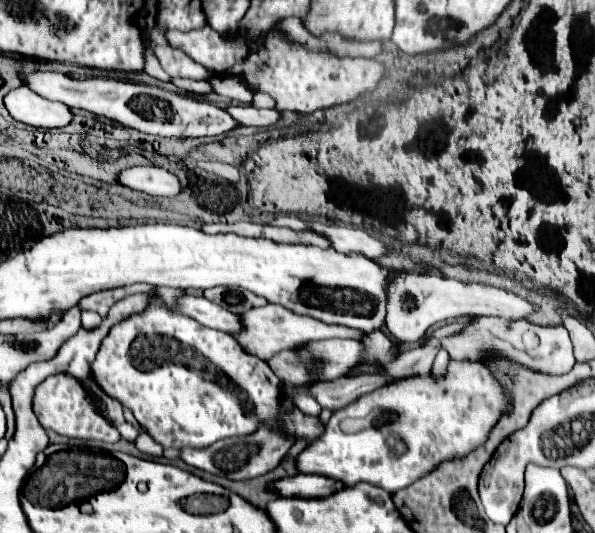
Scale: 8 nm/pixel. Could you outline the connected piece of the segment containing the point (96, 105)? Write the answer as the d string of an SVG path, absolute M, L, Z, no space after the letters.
M33 72L23 76L27 88L37 92L47 100L57 100L69 104L69 108L81 108L93 112L97 116L105 116L115 120L127 128L135 128L145 134L165 136L165 138L209 138L209 136L225 136L237 126L241 126L233 116L225 110L191 96L179 96L167 92L157 86L133 84L115 78L89 78L89 80L73 80L59 72Z

